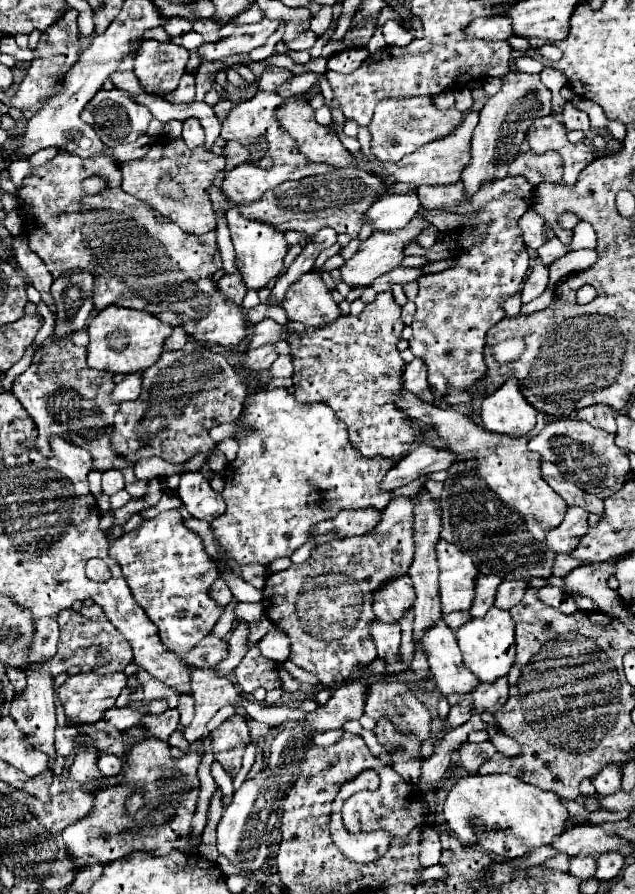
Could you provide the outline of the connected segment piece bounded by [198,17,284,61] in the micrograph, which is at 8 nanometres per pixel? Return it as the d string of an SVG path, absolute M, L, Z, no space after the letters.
M262 19L258 23L250 25L238 25L236 35L220 41L220 43L208 43L198 49L198 55L208 61L224 59L234 53L250 53L252 49L260 47L266 43L266 39L282 25L284 21L272 21L272 19Z

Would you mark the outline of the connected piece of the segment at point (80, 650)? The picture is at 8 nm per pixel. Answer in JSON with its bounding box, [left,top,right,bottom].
[36,609,134,677]

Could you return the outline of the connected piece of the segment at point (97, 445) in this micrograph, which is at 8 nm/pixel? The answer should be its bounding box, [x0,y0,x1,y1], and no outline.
[12,343,148,499]

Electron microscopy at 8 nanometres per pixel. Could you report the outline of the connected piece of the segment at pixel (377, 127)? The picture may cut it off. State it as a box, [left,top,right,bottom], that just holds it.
[368,97,462,163]

